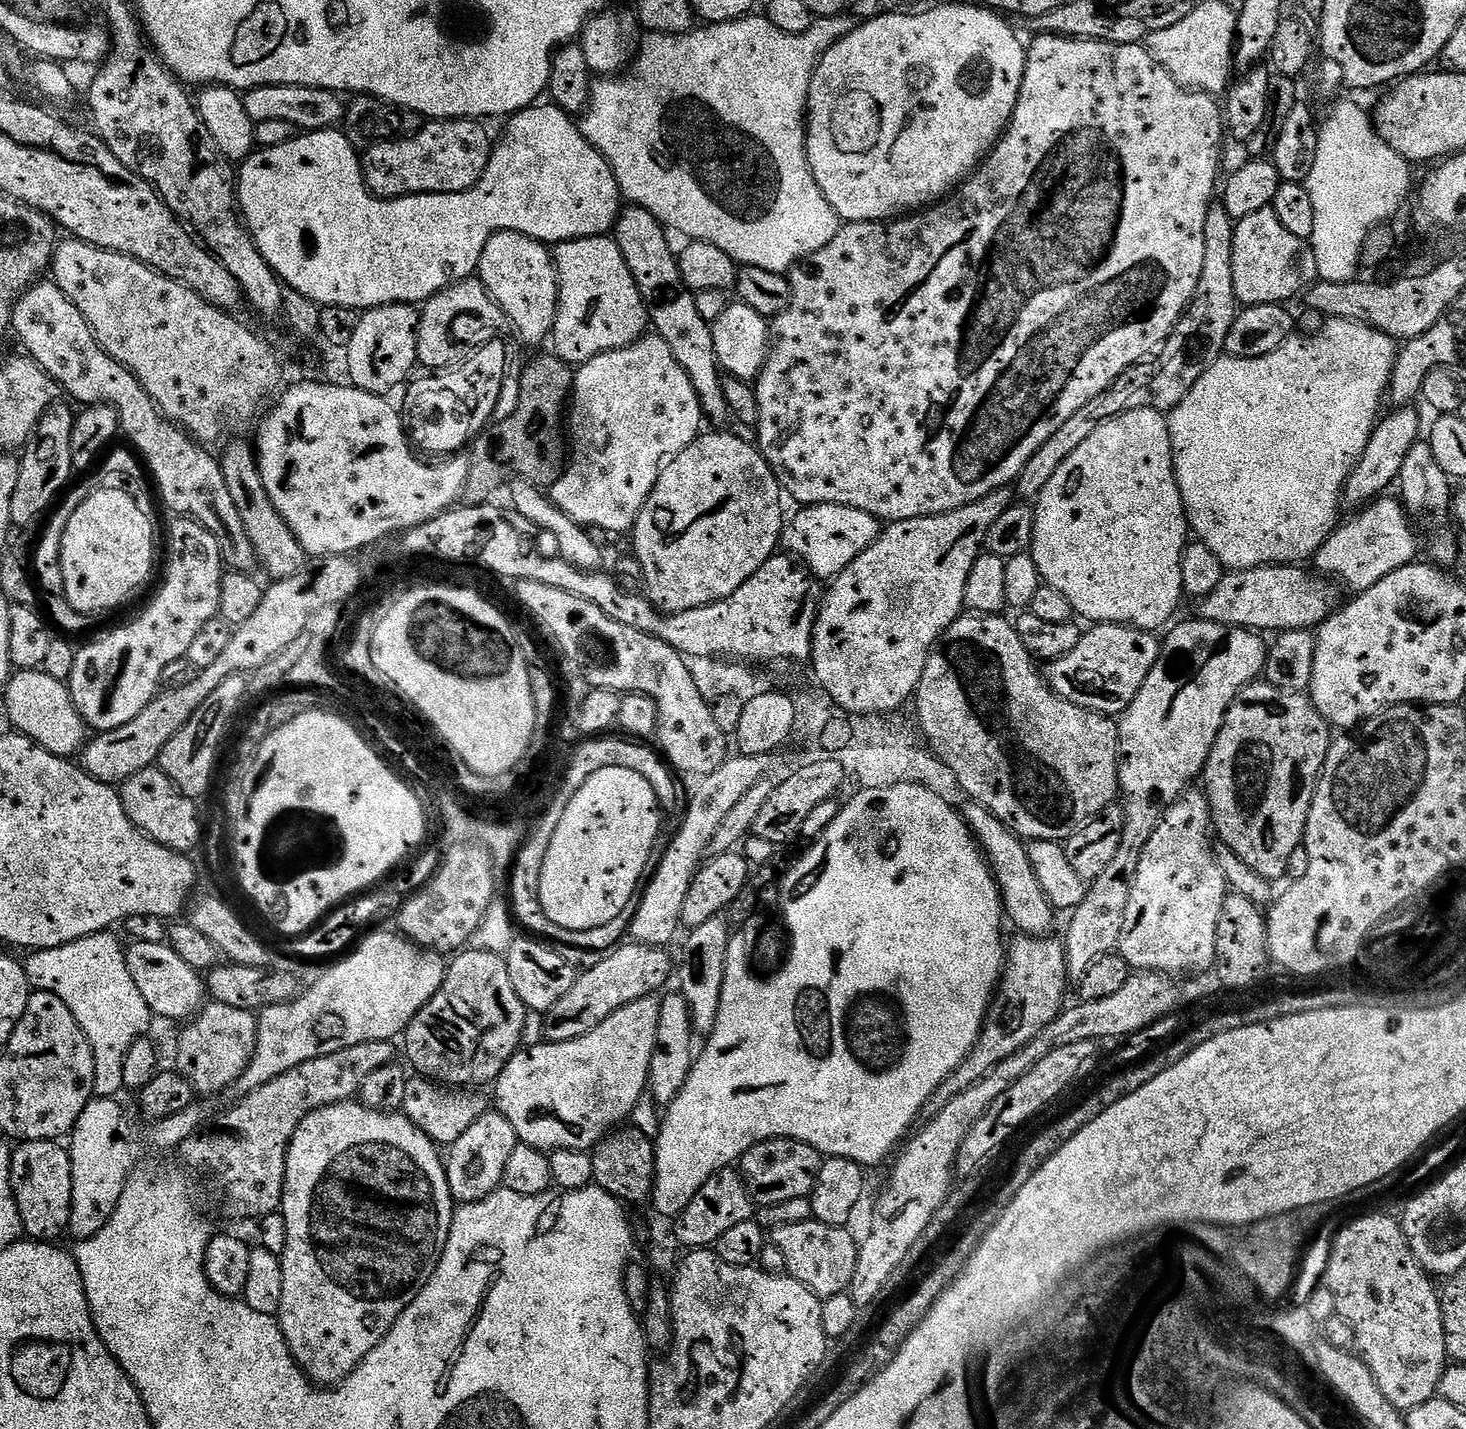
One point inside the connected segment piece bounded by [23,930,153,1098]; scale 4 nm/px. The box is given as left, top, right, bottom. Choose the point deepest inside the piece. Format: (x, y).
(90, 974)

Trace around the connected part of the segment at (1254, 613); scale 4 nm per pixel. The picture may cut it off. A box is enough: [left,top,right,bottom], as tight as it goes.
[1199,566,1333,634]

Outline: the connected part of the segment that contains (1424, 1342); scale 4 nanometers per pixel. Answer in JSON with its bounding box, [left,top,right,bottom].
[1326,1216,1450,1410]

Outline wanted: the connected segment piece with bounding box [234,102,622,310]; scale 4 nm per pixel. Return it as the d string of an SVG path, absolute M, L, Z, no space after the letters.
M540 102L530 108L524 108L507 121L500 141L495 141L488 157L488 165L484 177L465 192L427 192L424 196L397 196L381 198L373 196L364 184L362 156L351 144L353 141L340 133L336 128L324 128L321 132L304 132L285 144L275 144L272 148L260 148L253 151L247 160L239 165L240 177L234 180L234 195L238 201L238 212L246 225L249 236L256 244L260 256L268 263L268 267L276 273L279 283L297 292L317 306L367 310L381 308L387 304L423 305L431 296L437 296L443 288L458 284L469 279L479 269L482 250L486 250L486 242L499 232L517 232L531 240L538 240L545 246L563 244L566 240L581 240L591 236L607 236L616 227L616 220L622 211L622 197L616 175L606 158L586 138L580 135L577 121L571 115L557 108L552 102Z

